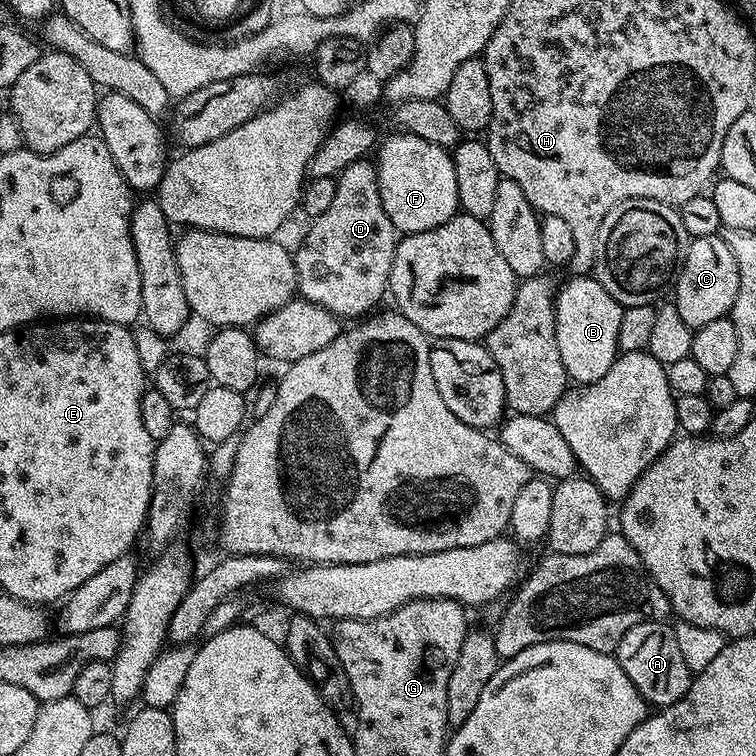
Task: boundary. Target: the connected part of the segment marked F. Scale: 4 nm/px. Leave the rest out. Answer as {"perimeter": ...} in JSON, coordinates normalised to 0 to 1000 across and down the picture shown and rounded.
{"perimeter":[[[525,173],[522,179],[509,190],[507,187],[495,206],[511,288],[516,288],[529,310],[574,304],[604,284],[608,275],[606,241],[601,241],[601,214],[594,197],[541,175]]]}

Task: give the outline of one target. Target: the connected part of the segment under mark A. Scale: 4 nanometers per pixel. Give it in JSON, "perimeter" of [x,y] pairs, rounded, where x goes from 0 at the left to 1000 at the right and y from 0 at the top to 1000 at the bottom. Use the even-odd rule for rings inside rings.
{"perimeter":[[[851,820],[844,823],[844,828],[833,828],[833,833],[823,839],[823,849],[817,849],[812,866],[823,886],[828,886],[828,897],[833,897],[852,926],[869,938],[877,939],[897,929],[915,905],[918,892],[897,861],[897,844],[888,824]]]}

